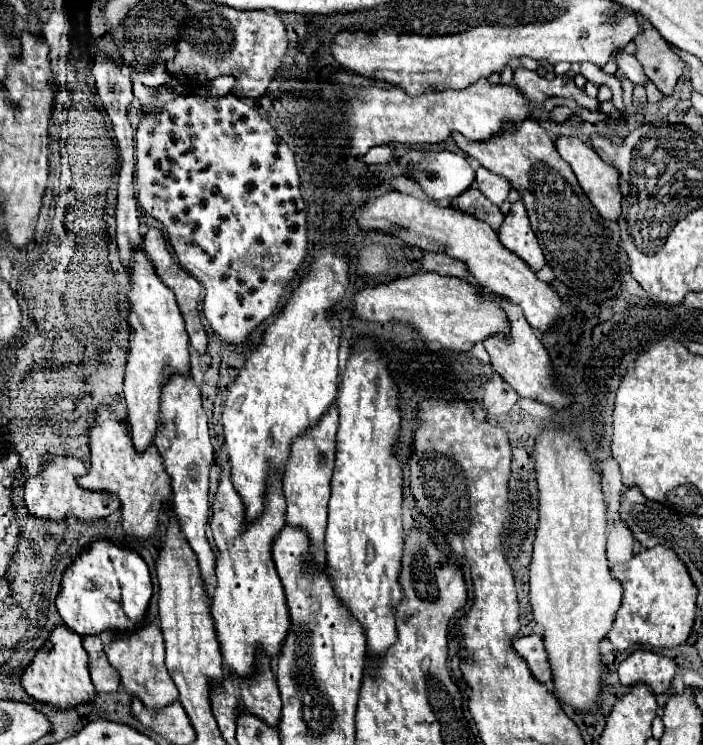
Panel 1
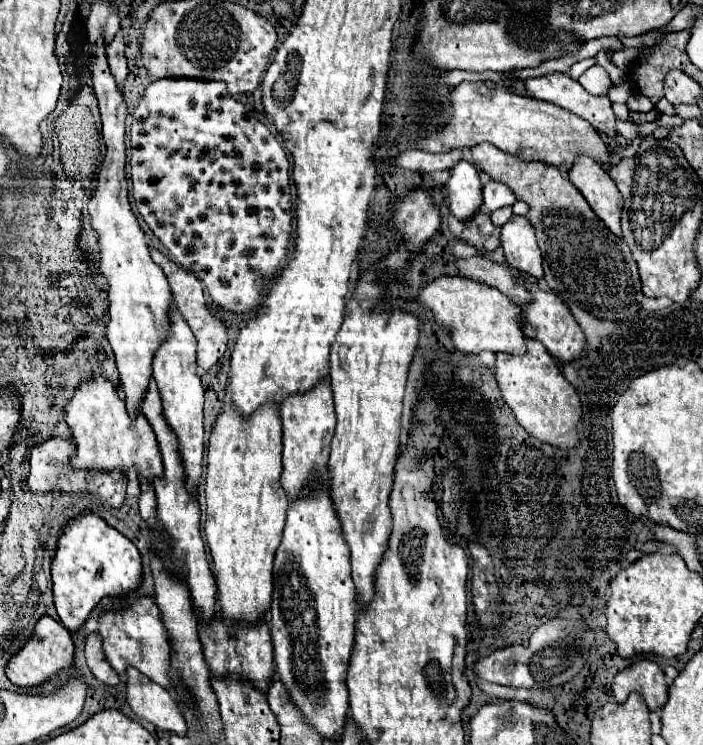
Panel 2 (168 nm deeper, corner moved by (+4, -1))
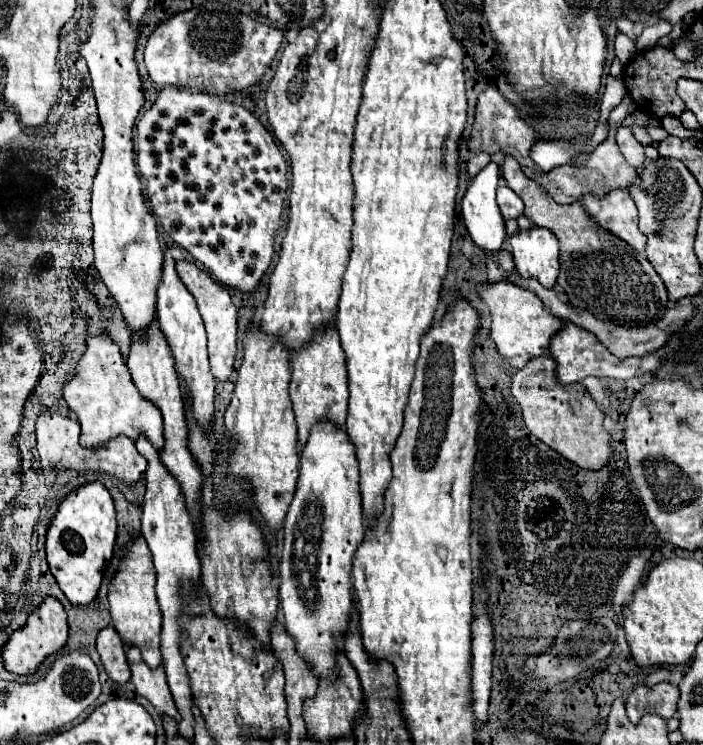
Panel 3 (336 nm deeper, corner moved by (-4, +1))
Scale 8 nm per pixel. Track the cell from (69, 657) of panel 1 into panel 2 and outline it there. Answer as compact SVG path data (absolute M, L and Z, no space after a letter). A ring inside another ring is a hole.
M42 616L34 628L32 638L26 642L26 646L8 662L6 666L6 676L10 678L12 684L20 688L34 688L50 680L56 672L68 670L74 664L74 642L70 632L64 628L62 622Z

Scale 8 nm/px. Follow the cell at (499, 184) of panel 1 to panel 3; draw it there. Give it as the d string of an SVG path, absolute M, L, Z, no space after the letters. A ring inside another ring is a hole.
M500 182L498 184L498 190L496 190L496 202L498 202L498 206L500 206L500 210L502 210L502 216L508 220L508 218L518 218L518 216L522 216L522 212L524 212L524 204L522 204L522 200L504 184L504 182Z

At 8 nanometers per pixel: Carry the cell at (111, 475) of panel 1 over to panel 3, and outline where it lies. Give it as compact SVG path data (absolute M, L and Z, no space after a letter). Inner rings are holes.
M88 336L86 352L76 362L76 368L70 372L70 378L64 382L64 400L68 408L78 416L82 426L80 444L86 448L98 448L100 444L116 438L118 434L126 434L136 440L140 434L146 434L148 440L162 450L162 414L156 404L144 398L130 376L130 370L120 354L120 348L106 336Z

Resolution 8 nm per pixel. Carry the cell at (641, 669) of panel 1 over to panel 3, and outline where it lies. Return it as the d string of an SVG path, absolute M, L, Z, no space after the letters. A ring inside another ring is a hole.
M660 682L654 688L646 688L644 684L638 684L626 700L628 718L632 724L638 724L644 714L652 712L668 720L676 716L678 698L680 698L680 690L668 682Z

